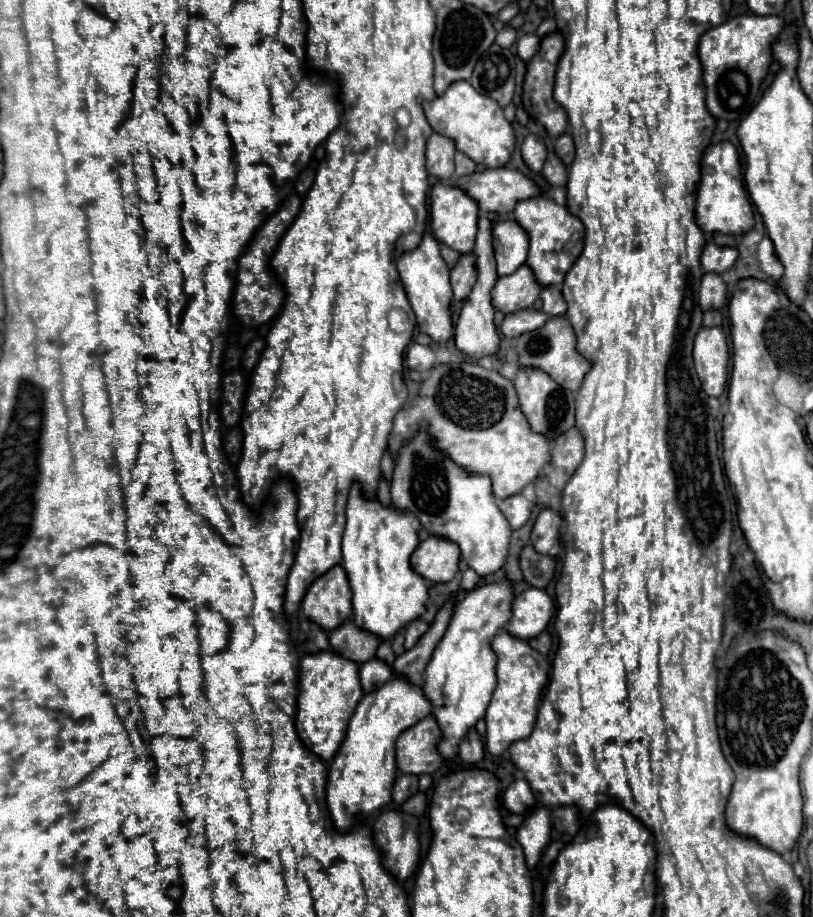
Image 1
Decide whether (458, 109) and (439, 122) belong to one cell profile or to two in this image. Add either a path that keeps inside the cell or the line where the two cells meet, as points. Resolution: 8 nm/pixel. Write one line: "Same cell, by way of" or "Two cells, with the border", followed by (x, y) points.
Same cell, by way of (454, 120)

